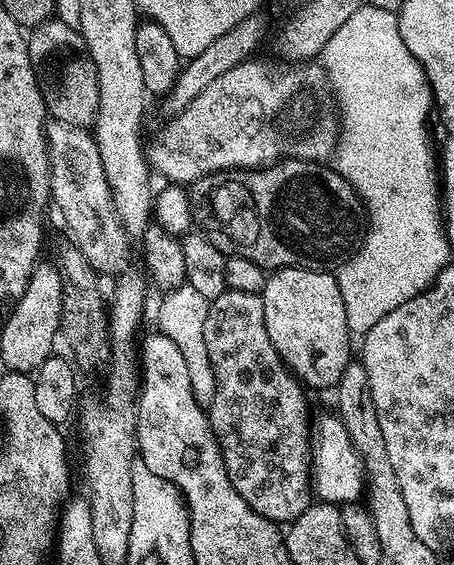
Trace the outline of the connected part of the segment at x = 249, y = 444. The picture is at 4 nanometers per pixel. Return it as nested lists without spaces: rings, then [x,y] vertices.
[[[227,289],[219,297],[212,299],[204,328],[204,340],[207,343],[208,356],[217,382],[214,399],[207,406],[207,414],[213,436],[217,439],[221,456],[225,462],[227,477],[231,481],[231,485],[235,485],[235,493],[239,493],[239,497],[243,497],[243,501],[247,501],[247,505],[252,511],[276,523],[293,522],[311,506],[311,414],[309,415],[309,403],[305,400],[306,388],[294,378],[289,368],[279,357],[275,345],[271,345],[271,337],[267,337],[267,325],[263,317],[261,296],[255,293],[239,293]]]

